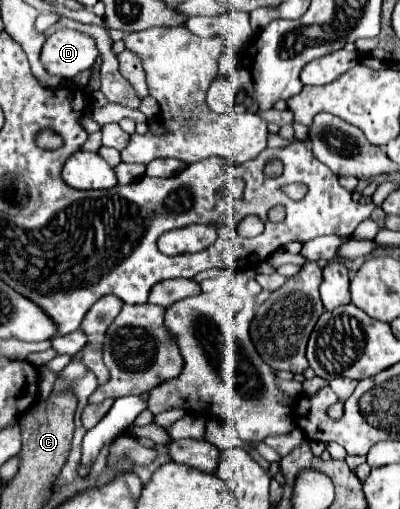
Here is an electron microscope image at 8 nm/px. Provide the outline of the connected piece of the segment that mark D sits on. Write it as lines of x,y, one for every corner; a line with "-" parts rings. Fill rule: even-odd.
58,30
44,42
40,62
48,74
70,80
88,70
96,56
98,48
90,36
76,30

